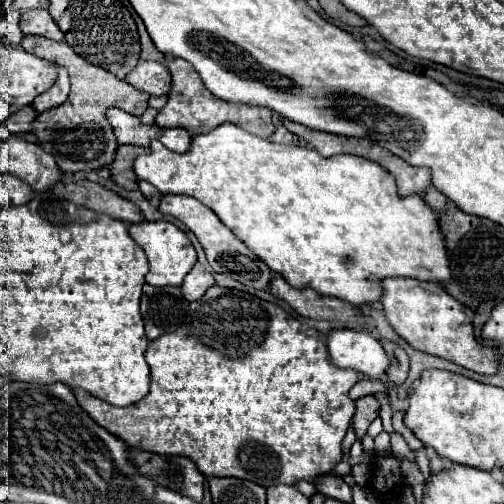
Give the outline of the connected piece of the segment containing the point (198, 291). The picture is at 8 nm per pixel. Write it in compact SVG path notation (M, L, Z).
M193 268L185 280L183 280L183 286L181 286L181 292L187 300L199 300L207 288L211 288L215 284L213 280L213 274L207 272L207 270L199 270L199 268Z

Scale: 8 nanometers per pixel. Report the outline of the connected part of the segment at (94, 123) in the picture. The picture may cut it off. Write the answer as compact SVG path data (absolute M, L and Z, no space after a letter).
M25 36L21 40L21 46L29 54L55 62L57 66L65 66L71 76L71 94L67 102L39 114L37 120L33 122L33 134L41 140L41 148L53 154L57 166L63 172L85 172L107 168L115 158L115 150L119 144L105 118L105 110L117 106L133 116L141 116L147 110L149 94L143 94L125 80L115 78L115 74L109 74L107 70L89 64L81 56L77 56L71 50L71 46L67 46L67 42L55 42L43 36Z

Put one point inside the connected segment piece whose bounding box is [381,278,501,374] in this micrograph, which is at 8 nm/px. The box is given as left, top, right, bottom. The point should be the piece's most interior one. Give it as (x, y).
(421, 312)

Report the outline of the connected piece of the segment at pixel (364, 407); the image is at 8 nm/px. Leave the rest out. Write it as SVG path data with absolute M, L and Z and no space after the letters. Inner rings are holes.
M365 396L359 398L355 404L357 404L357 412L353 416L353 426L357 438L361 440L363 434L367 432L367 426L379 416L379 400L375 396Z

